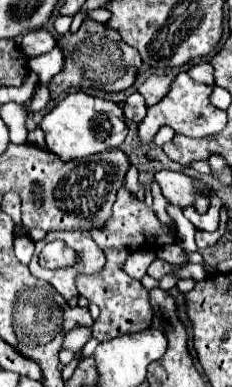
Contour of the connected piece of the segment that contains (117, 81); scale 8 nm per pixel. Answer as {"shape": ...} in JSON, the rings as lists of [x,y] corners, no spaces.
{"shape":[[[85,20],[77,30],[77,34],[69,34],[69,32],[63,34],[57,46],[65,54],[65,66],[49,82],[51,98],[57,98],[67,90],[87,90],[87,88],[95,88],[103,92],[121,92],[135,82],[137,50],[121,42],[119,34],[113,30],[107,30],[105,24]]]}

